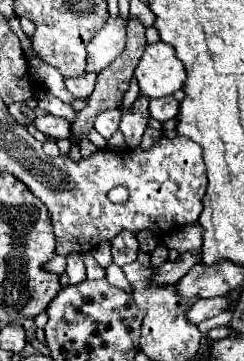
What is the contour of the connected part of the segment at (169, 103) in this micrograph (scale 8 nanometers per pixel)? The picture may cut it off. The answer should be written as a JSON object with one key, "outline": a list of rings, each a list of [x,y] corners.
{"outline":[[[162,97],[162,99],[150,101],[150,115],[160,123],[176,117],[178,111],[180,111],[180,103],[174,97]]]}

